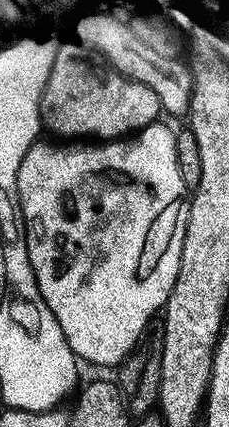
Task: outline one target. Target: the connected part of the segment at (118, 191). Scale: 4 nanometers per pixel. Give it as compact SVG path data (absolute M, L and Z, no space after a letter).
M157 120L152 126L147 126L134 136L122 140L103 140L98 144L63 144L54 146L51 142L36 141L35 145L25 152L21 160L21 168L17 172L17 192L19 193L19 211L23 213L23 228L27 232L27 251L29 264L35 273L37 288L43 297L43 303L53 312L57 324L61 324L61 332L65 332L65 340L75 353L76 359L92 362L95 366L118 367L119 363L140 345L139 337L146 326L151 326L153 319L147 310L158 315L160 311L155 302L166 306L167 298L163 295L163 286L173 288L171 270L163 268L163 230L171 230L171 214L179 214L179 182L181 172L175 169L177 164L177 148L175 147L174 129L162 126Z

